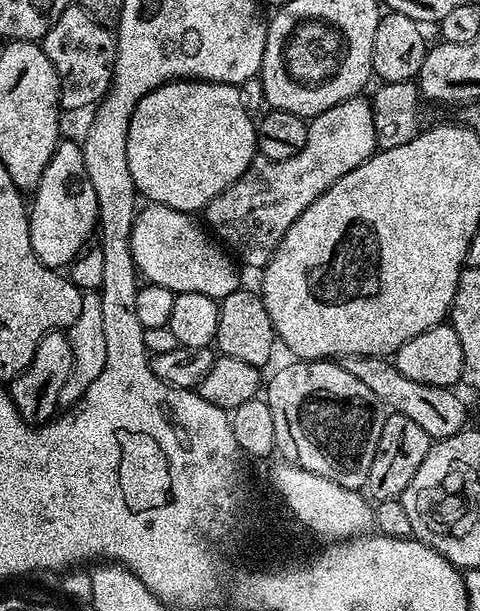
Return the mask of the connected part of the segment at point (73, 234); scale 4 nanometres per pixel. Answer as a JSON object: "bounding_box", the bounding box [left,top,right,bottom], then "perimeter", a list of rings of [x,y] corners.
{"bounding_box":[28,137,100,269],"perimeter":[[[68,137],[61,138],[32,197],[28,212],[30,245],[44,267],[64,269],[67,263],[79,257],[88,238],[97,230],[100,218],[98,197],[94,193],[94,185],[90,185],[90,177],[86,177],[79,142],[71,143]]]}

